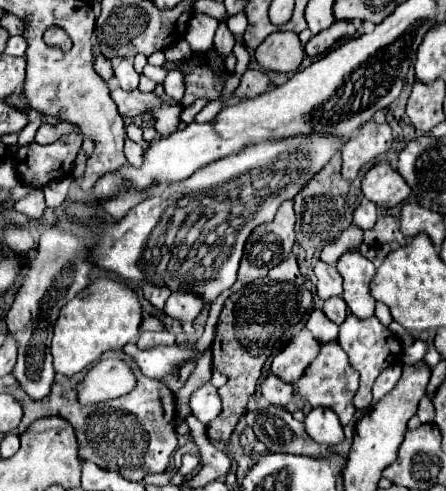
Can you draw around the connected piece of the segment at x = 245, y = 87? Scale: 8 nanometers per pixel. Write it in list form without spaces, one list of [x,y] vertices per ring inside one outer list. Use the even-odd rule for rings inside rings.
[[[246,70],[242,80],[240,80],[240,86],[238,90],[234,92],[236,96],[240,98],[254,98],[258,94],[262,94],[266,88],[268,88],[268,76],[260,70]]]

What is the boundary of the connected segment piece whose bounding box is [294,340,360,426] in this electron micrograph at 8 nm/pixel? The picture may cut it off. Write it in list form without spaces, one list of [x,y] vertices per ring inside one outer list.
[[[336,340],[328,342],[328,344],[322,344],[320,348],[320,354],[310,362],[310,366],[304,370],[304,376],[300,380],[294,382],[294,392],[304,398],[306,402],[310,402],[312,406],[328,406],[332,408],[340,422],[346,426],[352,418],[354,418],[354,394],[358,390],[358,376],[356,370],[352,368],[348,356],[344,354],[344,350],[340,348],[340,344]]]

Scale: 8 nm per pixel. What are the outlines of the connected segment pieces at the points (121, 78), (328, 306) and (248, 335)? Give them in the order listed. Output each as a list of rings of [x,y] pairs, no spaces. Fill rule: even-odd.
[[[120,60],[114,68],[114,74],[116,74],[116,80],[118,80],[118,86],[122,90],[136,90],[138,88],[138,74],[132,66],[130,60]]]
[[[334,296],[334,298],[330,298],[330,300],[326,300],[326,302],[322,304],[322,310],[324,310],[324,314],[326,314],[334,324],[342,324],[344,318],[346,318],[348,306],[344,304],[342,298]]]
[[[288,256],[276,268],[268,272],[268,276],[254,280],[244,286],[236,294],[232,294],[222,312],[216,326],[216,338],[212,342],[214,370],[228,376],[228,382],[218,388],[222,400],[222,412],[214,418],[206,434],[210,440],[228,440],[238,418],[246,412],[248,396],[256,390],[256,382],[260,378],[260,370],[270,356],[276,342],[288,342],[296,332],[300,332],[308,320],[308,312],[312,310],[312,294],[304,288],[304,278],[298,272],[298,264],[294,256]]]

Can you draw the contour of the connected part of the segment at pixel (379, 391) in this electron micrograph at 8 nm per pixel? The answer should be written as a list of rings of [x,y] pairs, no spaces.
[[[392,364],[388,368],[384,368],[384,372],[380,372],[380,376],[376,378],[376,384],[374,384],[374,400],[380,400],[384,394],[388,394],[392,390],[392,386],[396,386],[398,378],[400,378],[400,364]]]

